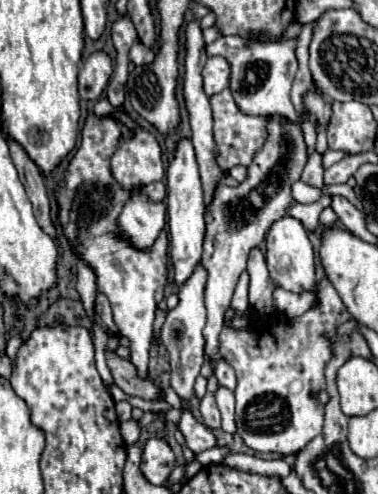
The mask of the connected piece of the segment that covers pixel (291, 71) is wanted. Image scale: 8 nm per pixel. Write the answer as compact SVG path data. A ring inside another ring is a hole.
M218 37L206 47L206 55L226 57L232 65L232 85L230 91L240 107L248 115L284 115L288 119L298 119L296 109L290 101L290 87L298 71L296 59L298 37L290 37L278 43L246 43L242 37Z

